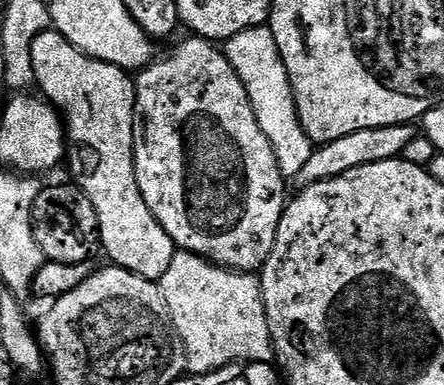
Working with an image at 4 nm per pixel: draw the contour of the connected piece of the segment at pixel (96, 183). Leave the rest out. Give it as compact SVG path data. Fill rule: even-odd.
M49 28L46 32L42 32L38 36L38 40L34 40L34 48L30 48L30 60L34 64L34 76L36 77L34 86L47 101L56 107L57 111L66 119L66 167L72 173L71 181L84 191L84 195L90 200L90 204L94 204L94 212L100 221L100 246L109 254L111 261L117 266L124 267L125 270L134 272L143 278L158 280L166 272L166 268L170 268L170 260L176 255L177 247L170 240L170 236L166 236L166 232L162 228L162 224L158 224L158 220L154 220L154 216L150 212L150 208L146 208L146 200L142 200L142 192L138 188L138 180L136 179L136 145L134 144L134 116L136 115L136 84L133 75L121 67L114 64L106 64L97 58L86 56L74 44L70 44L70 40L66 40L66 36L62 36L54 28Z

